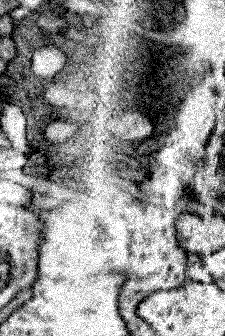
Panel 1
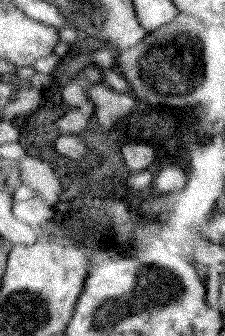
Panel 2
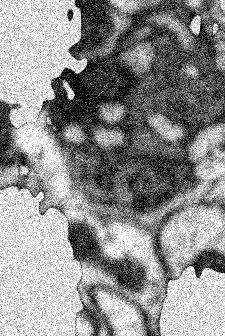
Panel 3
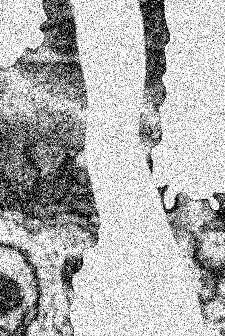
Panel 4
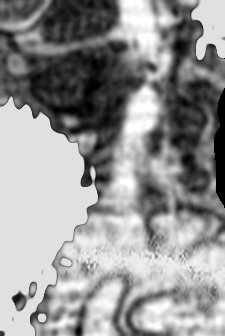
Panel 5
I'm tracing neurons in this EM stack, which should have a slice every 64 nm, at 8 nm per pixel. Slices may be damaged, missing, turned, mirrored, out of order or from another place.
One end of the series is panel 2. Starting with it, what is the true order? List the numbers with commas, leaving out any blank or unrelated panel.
2, 3, 5, 1, 4

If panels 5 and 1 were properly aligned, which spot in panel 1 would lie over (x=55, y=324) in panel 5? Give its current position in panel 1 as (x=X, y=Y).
(x=42, y=324)

